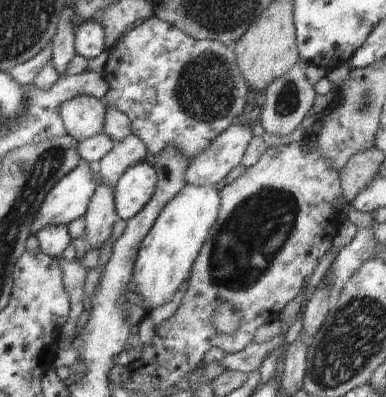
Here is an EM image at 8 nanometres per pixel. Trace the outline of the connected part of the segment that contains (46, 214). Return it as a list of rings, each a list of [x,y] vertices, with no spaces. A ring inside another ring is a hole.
[[[82,160],[77,168],[68,172],[49,192],[47,192],[40,209],[37,211],[37,216],[32,222],[32,227],[30,228],[31,235],[37,236],[39,231],[43,230],[46,226],[67,226],[70,222],[73,222],[73,220],[83,216],[87,212],[90,198],[99,184],[95,182],[92,176],[95,169],[96,164],[89,164]]]

